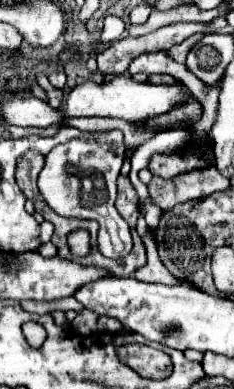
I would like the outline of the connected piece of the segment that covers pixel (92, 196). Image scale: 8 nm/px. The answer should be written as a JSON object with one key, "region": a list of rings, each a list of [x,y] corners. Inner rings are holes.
{"region":[[[70,140],[50,150],[46,164],[38,176],[38,188],[46,204],[66,218],[92,218],[100,222],[100,252],[108,258],[122,258],[132,250],[130,228],[116,212],[116,178],[124,162],[124,146],[88,144]]]}

